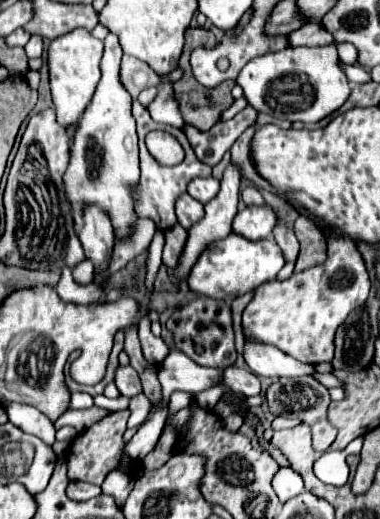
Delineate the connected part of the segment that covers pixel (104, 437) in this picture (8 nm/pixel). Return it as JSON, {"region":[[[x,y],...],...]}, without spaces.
{"region":[[[130,410],[108,414],[102,420],[98,420],[96,424],[90,426],[90,434],[80,434],[76,438],[76,442],[72,444],[72,454],[74,456],[72,456],[72,460],[68,460],[68,478],[70,480],[102,484],[104,478],[112,470],[122,470],[124,474],[134,474],[136,472],[136,460],[128,458],[128,454],[124,450],[126,448],[124,432],[126,432],[128,416],[130,416]]]}

